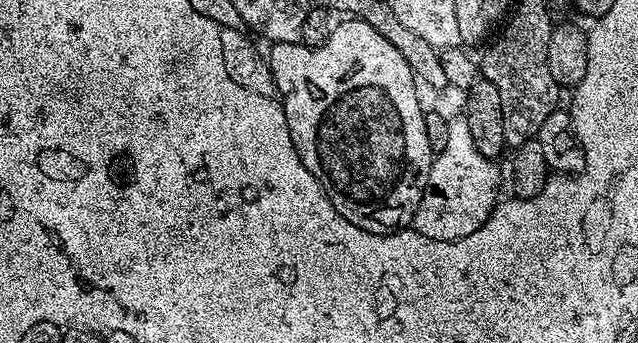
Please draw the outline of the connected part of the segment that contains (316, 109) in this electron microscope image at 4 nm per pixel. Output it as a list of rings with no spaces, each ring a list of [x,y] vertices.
[[[349,17],[341,22],[345,23],[339,24],[338,22],[332,28],[326,43],[319,48],[307,48],[301,42],[272,44],[268,48],[270,51],[267,51],[269,68],[277,86],[280,105],[287,117],[287,129],[291,133],[291,141],[295,145],[303,165],[307,165],[307,169],[315,177],[315,181],[319,181],[319,185],[323,185],[331,205],[335,205],[337,212],[343,217],[347,217],[347,221],[351,221],[351,225],[359,225],[359,229],[370,231],[376,235],[388,235],[394,231],[408,228],[412,224],[415,213],[419,209],[419,201],[425,192],[427,177],[431,173],[435,153],[431,149],[431,141],[427,141],[426,108],[421,107],[421,99],[417,96],[419,83],[413,77],[411,65],[407,65],[407,61],[403,61],[403,53],[399,53],[399,49],[395,49],[395,45],[391,45],[391,41],[387,41],[387,37],[383,37],[383,33],[375,33],[375,29],[371,29],[371,25],[367,25],[363,20]]]

